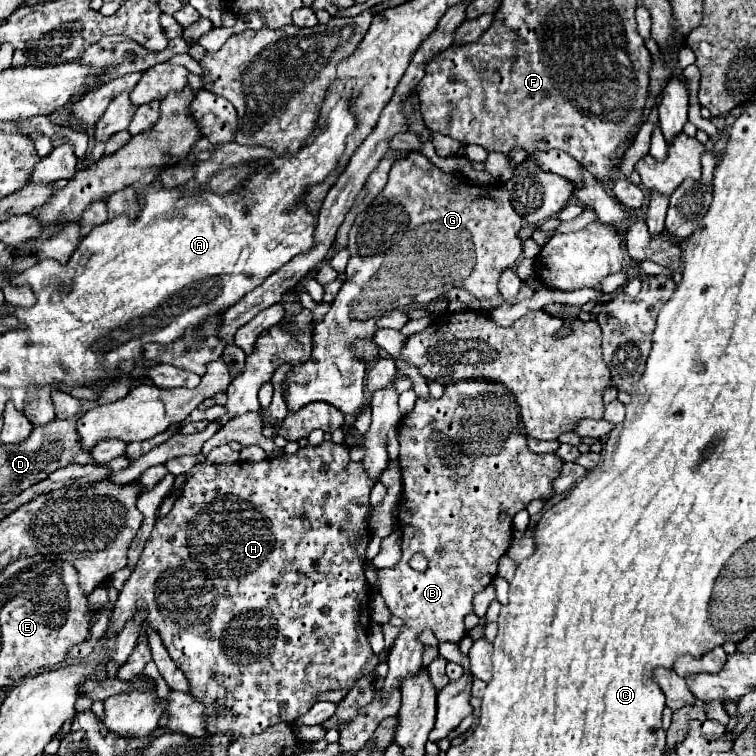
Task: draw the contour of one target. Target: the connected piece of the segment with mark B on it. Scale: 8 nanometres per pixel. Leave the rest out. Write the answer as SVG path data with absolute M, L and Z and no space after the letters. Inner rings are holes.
M463 380L445 388L441 400L417 400L411 414L401 420L399 426L399 464L403 476L403 492L399 500L399 530L401 530L401 560L393 568L377 570L379 594L383 596L391 614L403 620L401 632L389 650L389 672L381 688L381 696L389 698L405 678L419 674L423 666L423 642L419 636L423 630L431 630L439 642L459 644L465 630L465 616L473 614L473 596L489 586L497 574L497 560L507 552L511 540L511 520L519 510L525 510L531 500L549 500L553 492L553 480L559 476L563 460L555 454L537 456L529 452L527 436L521 434L523 424L513 394L503 384L489 380ZM473 436L499 436L499 440L483 440L483 452L473 454ZM499 512L507 512L507 518L499 522ZM413 554L423 554L429 562L425 572L417 572L409 566Z

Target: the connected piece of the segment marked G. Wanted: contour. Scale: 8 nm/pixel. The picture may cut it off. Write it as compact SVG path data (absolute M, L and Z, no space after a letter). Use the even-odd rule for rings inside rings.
M419 152L407 154L407 158L393 164L389 172L389 182L381 190L381 194L375 196L375 200L357 214L351 232L349 232L349 264L347 264L347 280L343 282L337 298L331 304L329 314L321 324L313 330L313 342L315 352L313 356L295 366L287 374L289 392L285 396L289 410L299 410L309 402L323 400L339 408L343 414L355 414L359 416L365 406L365 362L357 360L353 354L349 354L349 344L357 336L373 336L373 326L377 322L377 312L373 312L373 306L369 304L383 304L383 310L393 304L393 292L399 288L401 296L417 296L423 290L437 290L437 298L445 294L445 288L457 286L471 292L475 298L489 300L497 306L499 290L497 282L501 278L501 272L507 270L507 266L513 266L517 258L523 252L523 244L519 240L521 230L521 216L515 212L509 192L505 184L491 184L491 186L477 186L469 180L457 180L451 172L439 170L429 158L425 158ZM457 272L467 272L465 278L457 278Z

